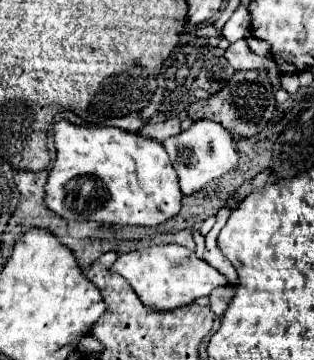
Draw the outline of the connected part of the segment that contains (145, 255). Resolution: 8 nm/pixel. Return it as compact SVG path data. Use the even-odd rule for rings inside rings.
M176 243L148 245L138 251L124 253L112 267L116 269L116 273L130 281L142 303L154 309L176 309L182 305L190 305L198 297L208 297L214 287L226 285L226 277L218 269L214 269L204 259L198 259L184 245Z

